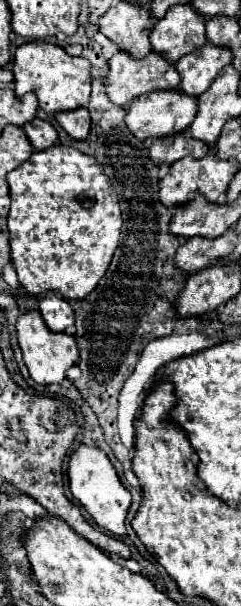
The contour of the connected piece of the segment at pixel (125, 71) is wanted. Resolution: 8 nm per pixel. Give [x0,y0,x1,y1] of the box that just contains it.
[104,51,180,107]

